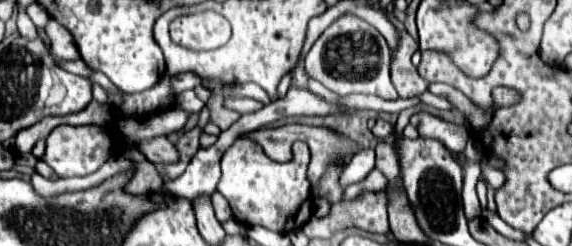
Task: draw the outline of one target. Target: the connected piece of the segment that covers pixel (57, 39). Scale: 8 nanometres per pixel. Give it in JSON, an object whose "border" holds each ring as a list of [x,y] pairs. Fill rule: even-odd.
{"border":[[[50,19],[48,25],[46,25],[46,33],[48,33],[50,41],[52,41],[50,51],[52,51],[56,57],[60,57],[60,59],[72,59],[72,61],[80,57],[76,45],[74,45],[74,41],[72,41],[72,35],[68,33],[68,29],[60,27],[60,23],[56,23],[54,19]]]}

